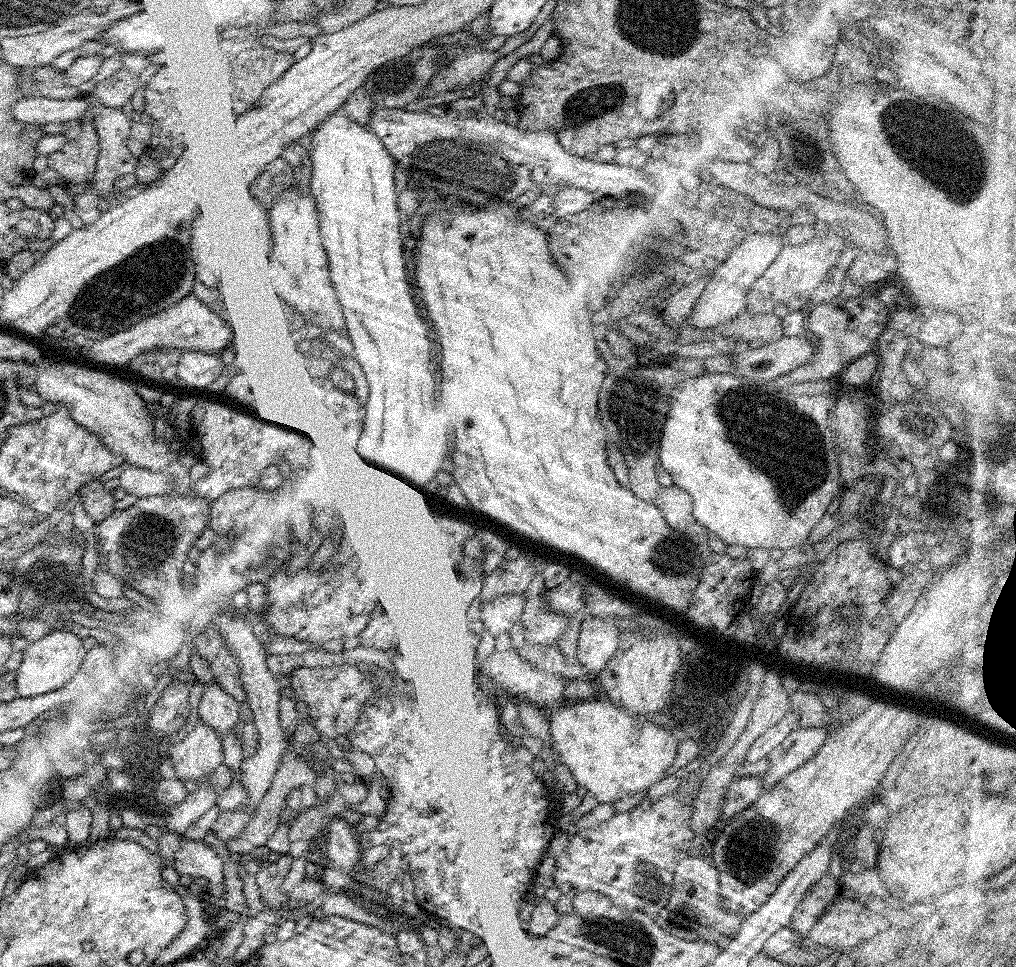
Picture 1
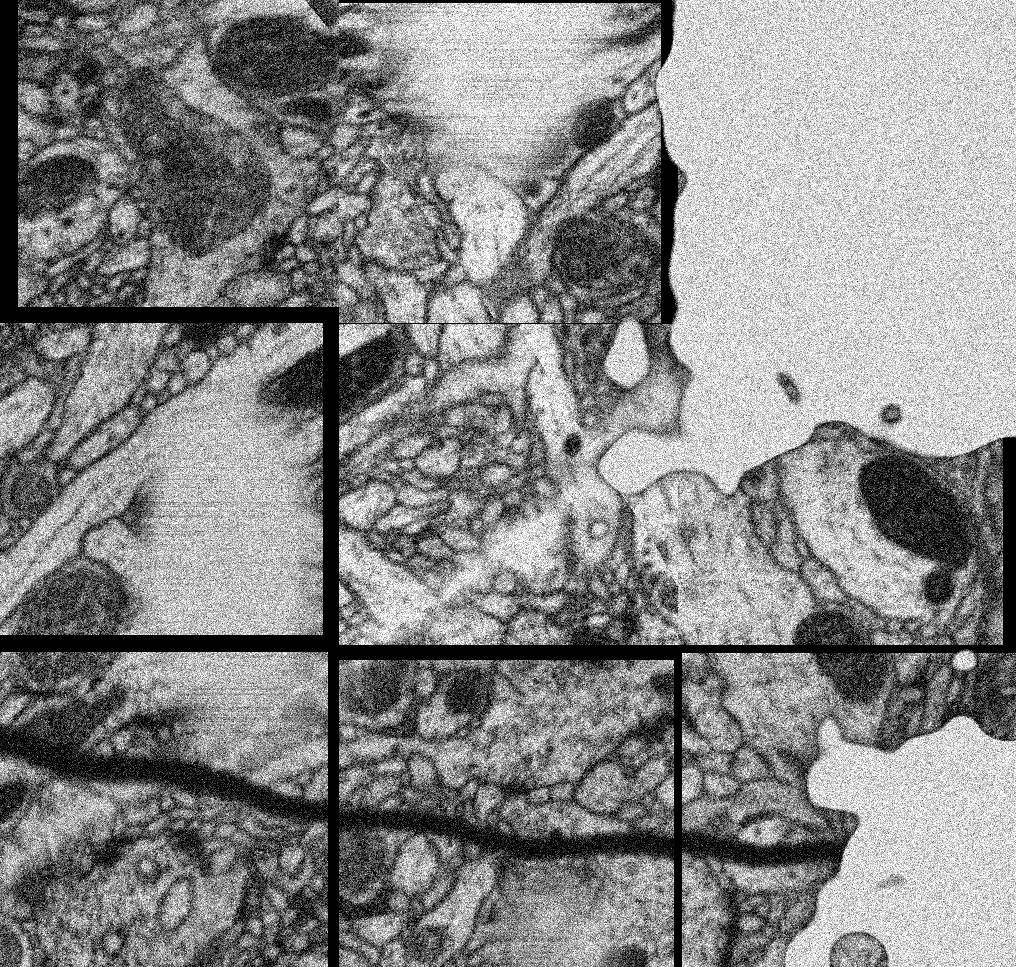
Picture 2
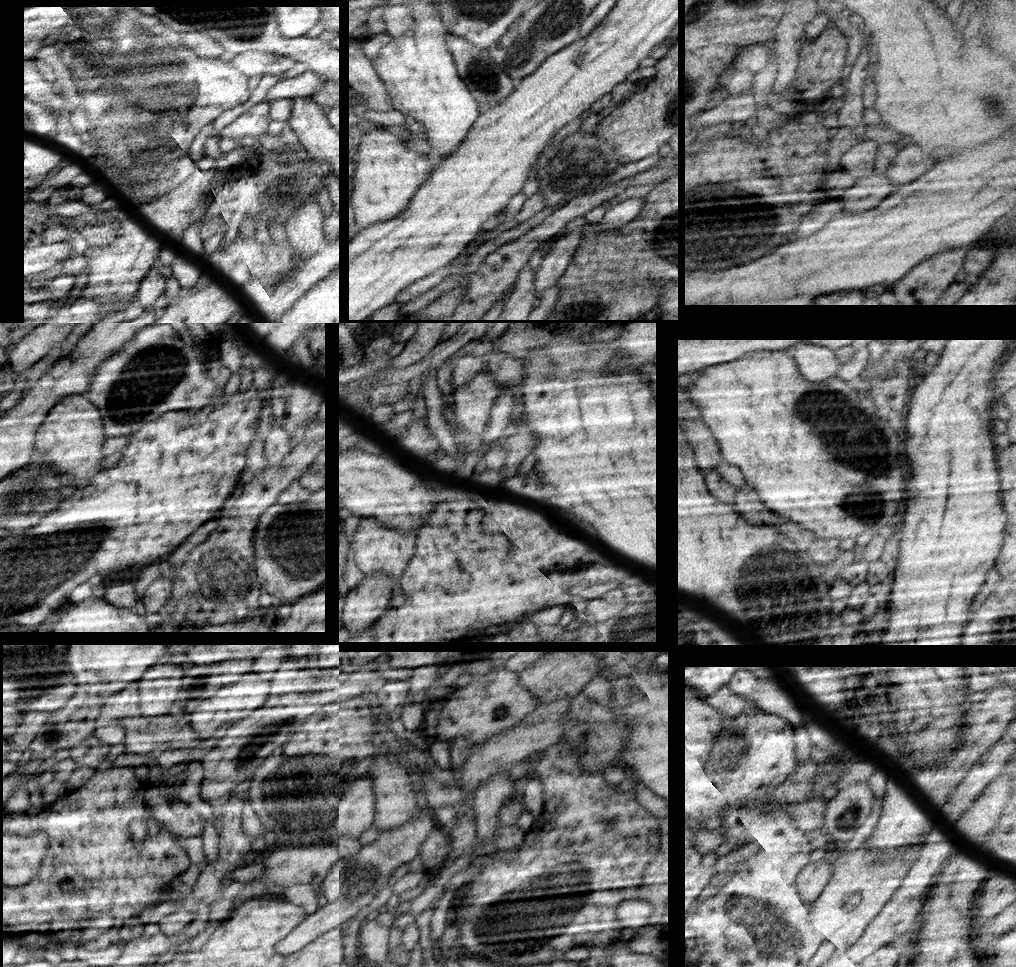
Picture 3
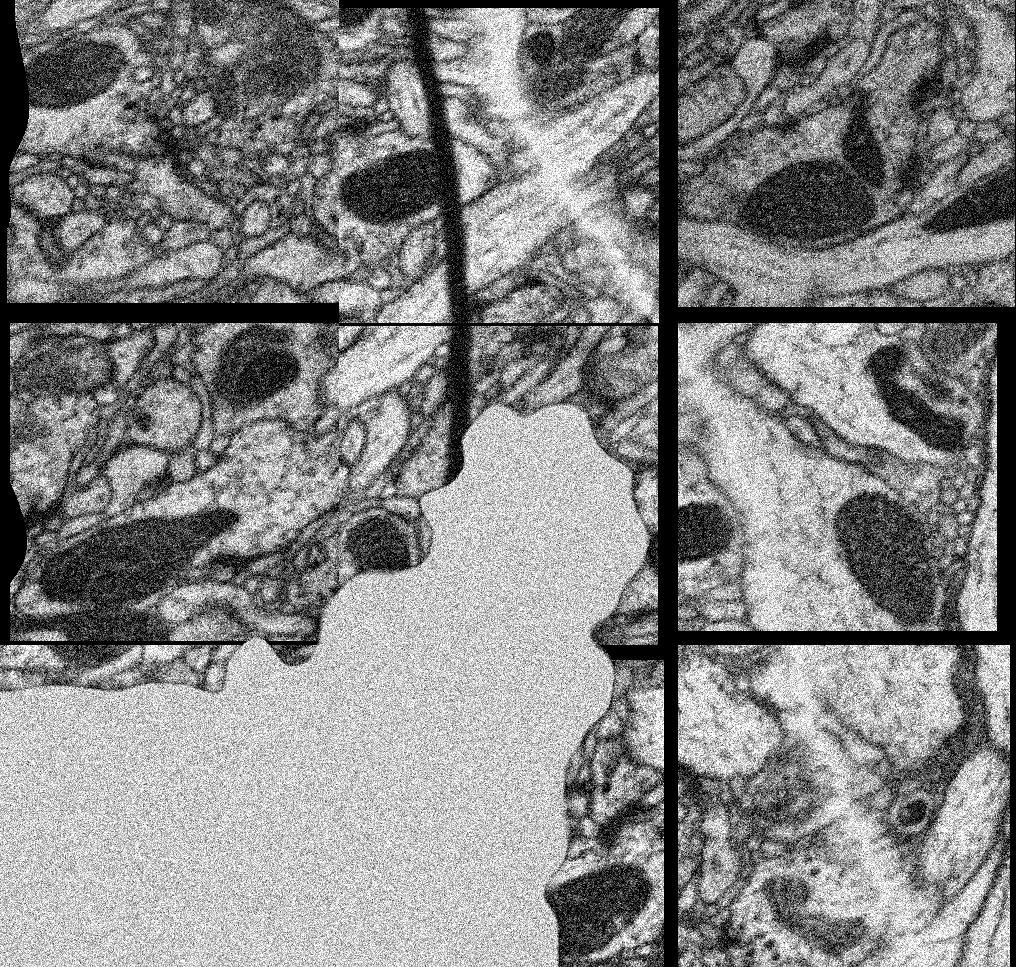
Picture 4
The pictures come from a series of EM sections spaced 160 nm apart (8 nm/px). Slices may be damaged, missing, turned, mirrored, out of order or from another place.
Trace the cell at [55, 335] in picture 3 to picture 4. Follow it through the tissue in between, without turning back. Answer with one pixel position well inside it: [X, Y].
[127, 353]

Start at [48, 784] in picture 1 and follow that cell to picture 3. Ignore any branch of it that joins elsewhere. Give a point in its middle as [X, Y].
[88, 841]

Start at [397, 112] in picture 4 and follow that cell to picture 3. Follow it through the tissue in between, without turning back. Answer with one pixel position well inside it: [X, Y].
[310, 126]

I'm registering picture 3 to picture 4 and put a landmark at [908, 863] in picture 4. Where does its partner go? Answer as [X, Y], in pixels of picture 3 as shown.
[838, 875]

